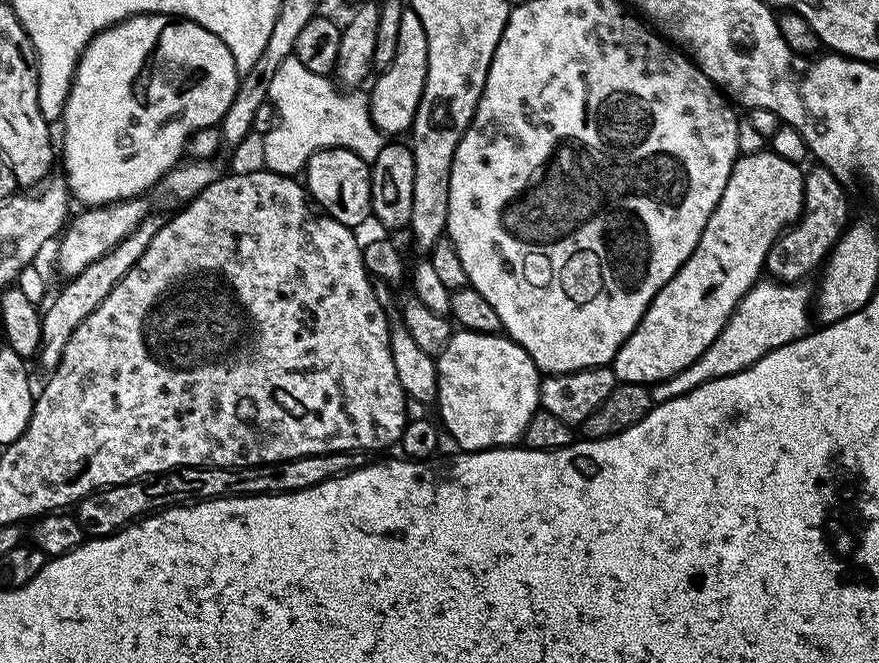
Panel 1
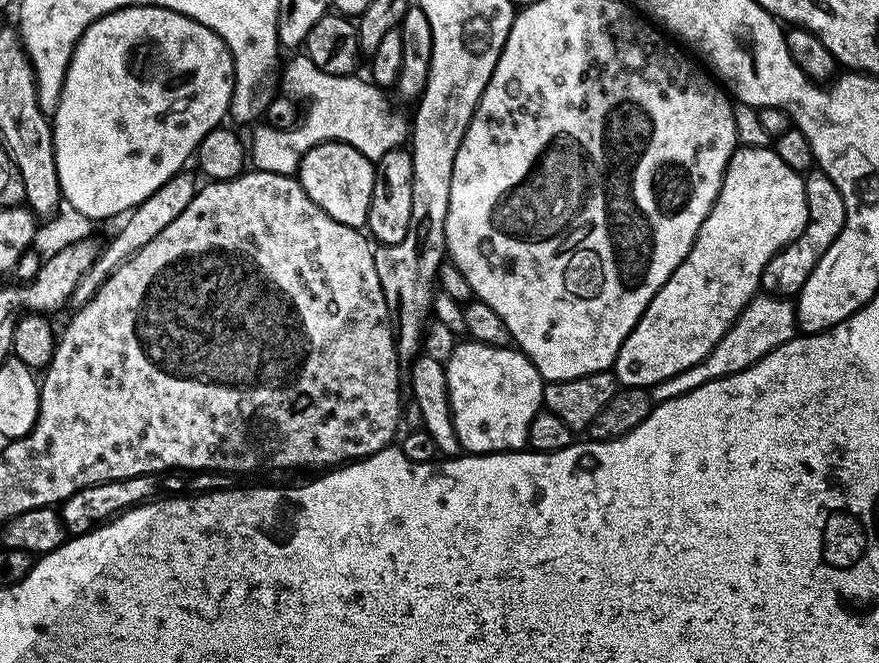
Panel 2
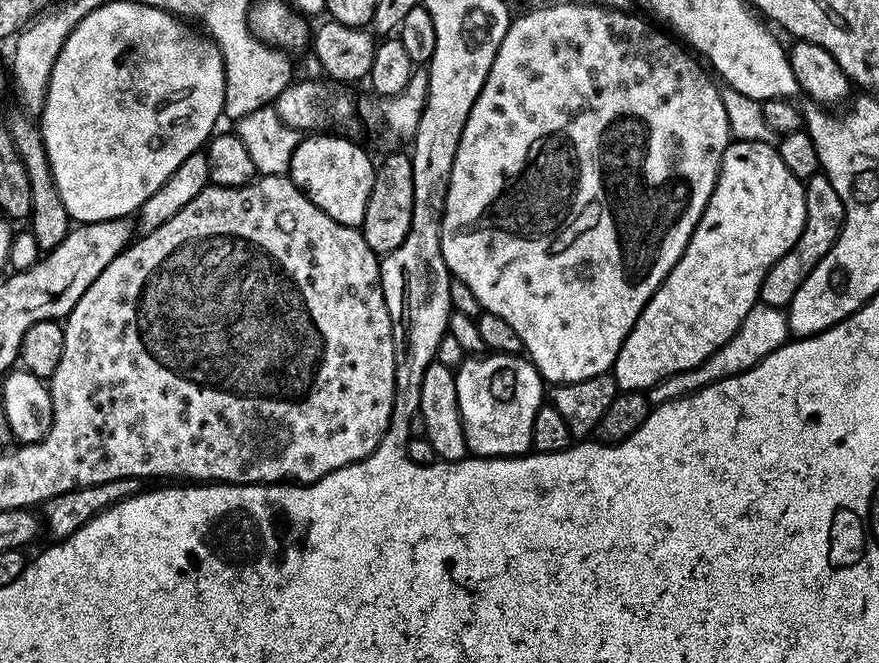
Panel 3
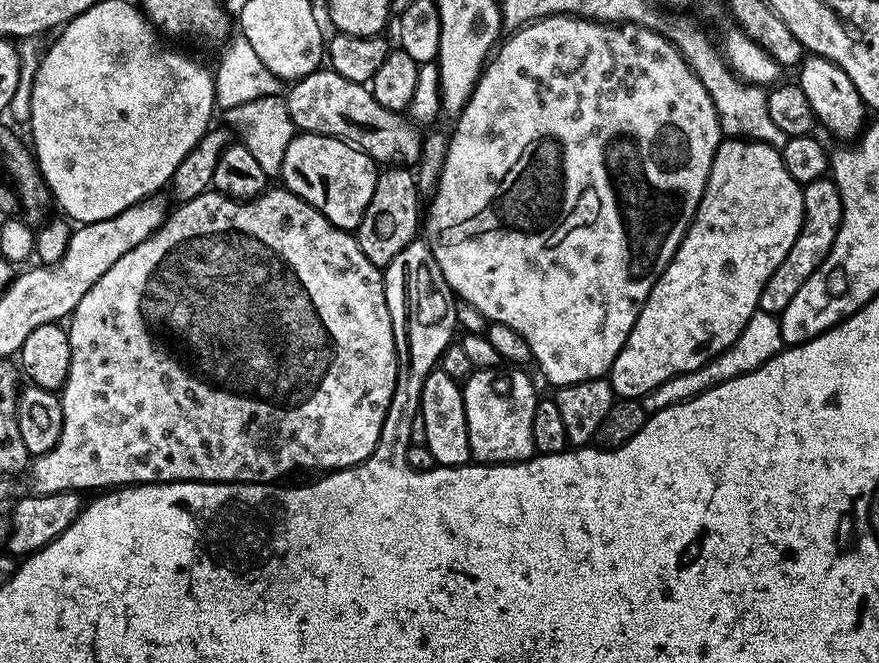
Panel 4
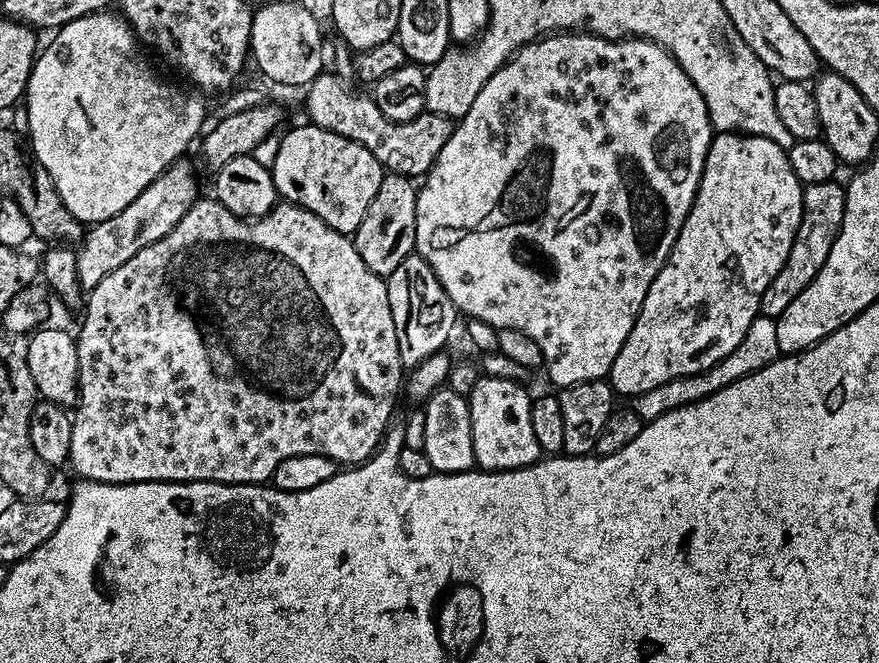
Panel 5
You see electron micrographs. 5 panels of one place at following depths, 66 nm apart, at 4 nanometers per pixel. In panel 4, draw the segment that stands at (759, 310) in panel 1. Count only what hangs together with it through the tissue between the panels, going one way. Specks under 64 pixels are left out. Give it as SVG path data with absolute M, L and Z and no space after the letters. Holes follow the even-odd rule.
M757 310L750 318L750 322L746 322L742 334L738 334L736 341L725 352L718 353L709 364L702 365L698 370L683 372L666 382L662 382L642 397L643 406L651 414L661 412L663 408L681 404L683 400L694 398L722 382L730 382L730 378L738 378L750 370L760 368L771 356L777 356L781 350L779 319L773 313Z

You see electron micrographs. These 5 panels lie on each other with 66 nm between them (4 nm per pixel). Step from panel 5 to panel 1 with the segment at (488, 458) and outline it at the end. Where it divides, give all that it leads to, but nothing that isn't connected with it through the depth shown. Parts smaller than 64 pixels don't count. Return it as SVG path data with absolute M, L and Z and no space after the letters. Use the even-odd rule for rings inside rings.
M456 330L436 357L436 369L438 390L435 407L440 408L438 420L443 431L447 435L449 432L453 442L460 447L457 449L470 453L483 452L486 448L506 448L515 445L523 437L530 418L538 410L542 376L536 363L521 344L504 334L491 336Z

